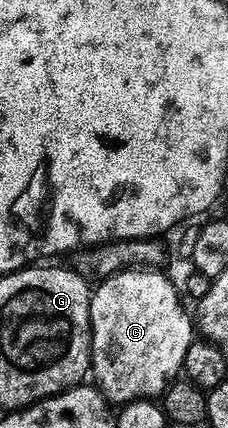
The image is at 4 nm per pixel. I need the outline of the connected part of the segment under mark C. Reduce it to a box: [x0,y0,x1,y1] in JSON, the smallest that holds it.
[90,269,194,405]

